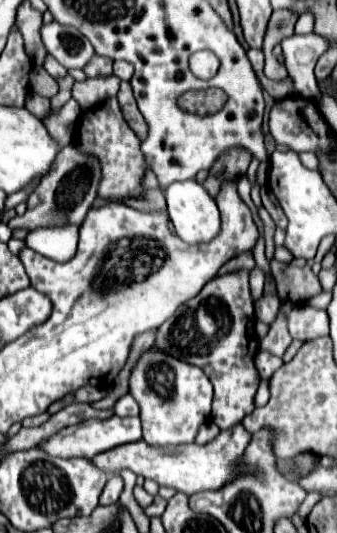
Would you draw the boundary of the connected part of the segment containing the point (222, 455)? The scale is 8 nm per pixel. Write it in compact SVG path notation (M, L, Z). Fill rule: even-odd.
M233 426L231 430L223 430L213 442L199 446L199 444L181 444L181 446L171 446L171 448L159 448L159 446L149 446L145 440L137 440L131 444L123 444L119 448L111 448L107 452L97 454L91 462L99 466L103 472L115 472L121 468L129 468L135 474L141 474L143 478L151 478L161 486L171 486L177 492L185 494L197 494L205 490L219 490L227 486L231 480L237 480L243 474L253 474L259 476L259 468L249 466L243 462L245 448L251 442L251 434L241 426Z

